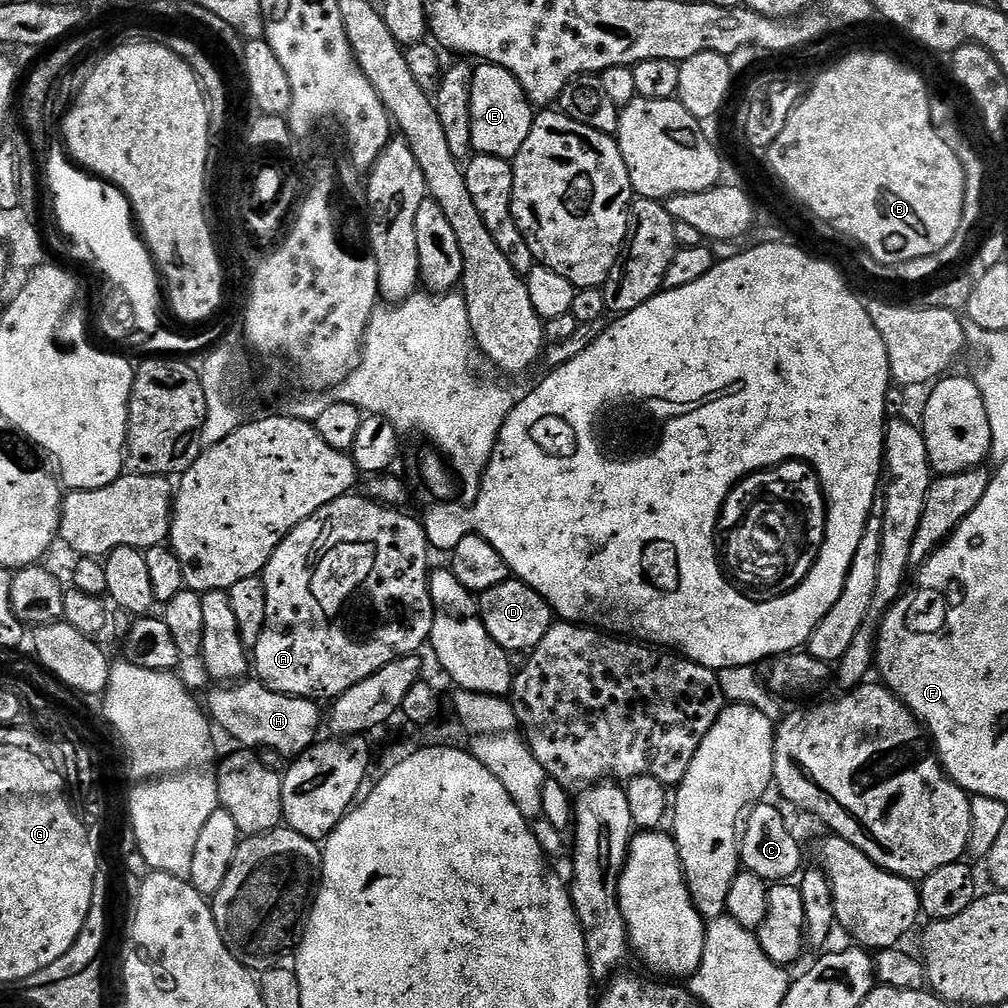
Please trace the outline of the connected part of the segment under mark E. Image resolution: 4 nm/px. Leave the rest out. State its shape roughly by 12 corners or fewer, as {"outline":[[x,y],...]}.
{"outline":[[475,65],[471,151],[512,162],[534,105],[518,78]]}

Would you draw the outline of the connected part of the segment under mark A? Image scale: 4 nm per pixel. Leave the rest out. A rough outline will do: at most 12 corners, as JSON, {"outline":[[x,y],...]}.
{"outline":[[349,494],[264,568],[254,672],[335,698],[429,643],[424,525]]}

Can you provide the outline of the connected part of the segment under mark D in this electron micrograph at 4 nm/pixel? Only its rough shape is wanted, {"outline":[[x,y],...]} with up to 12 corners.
{"outline":[[515,578],[479,593],[490,638],[531,653],[552,607]]}

